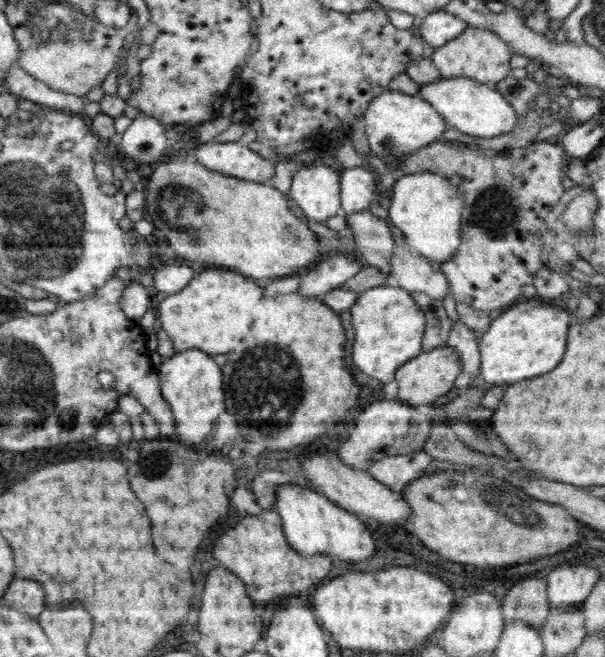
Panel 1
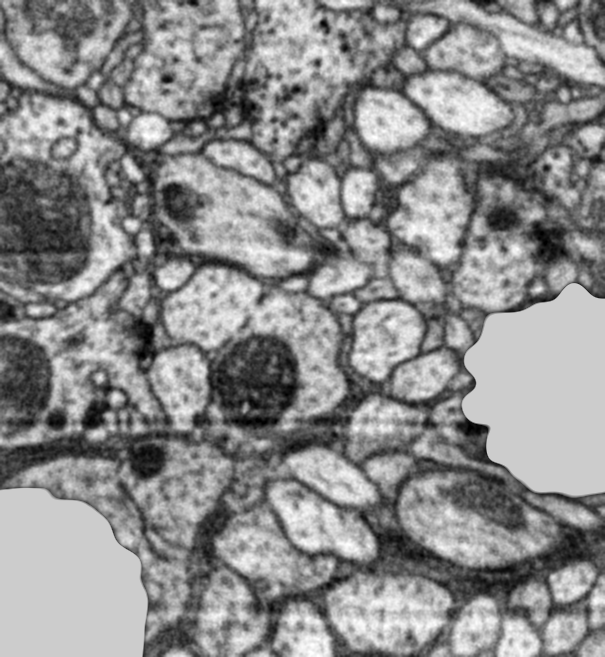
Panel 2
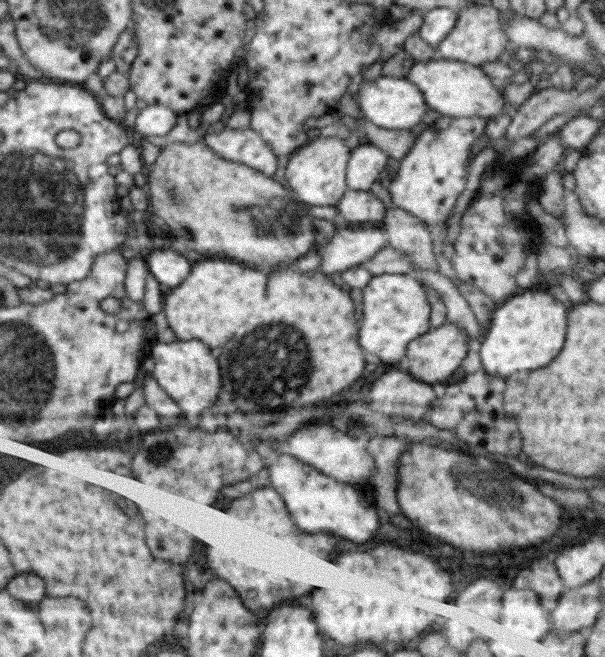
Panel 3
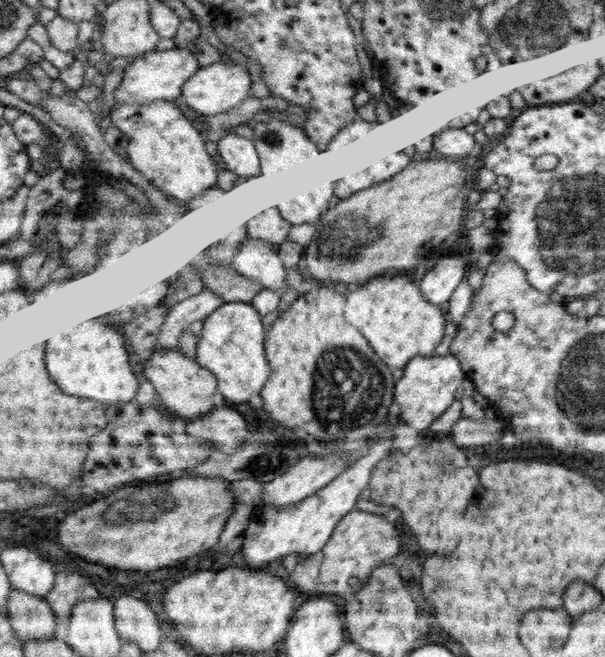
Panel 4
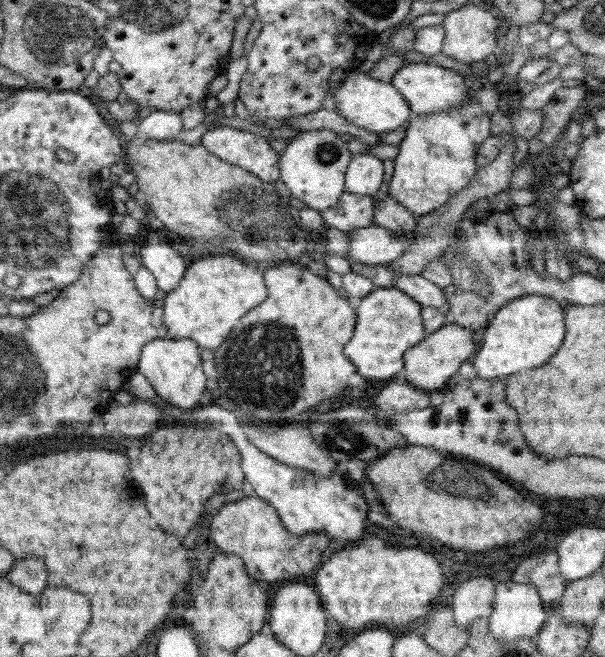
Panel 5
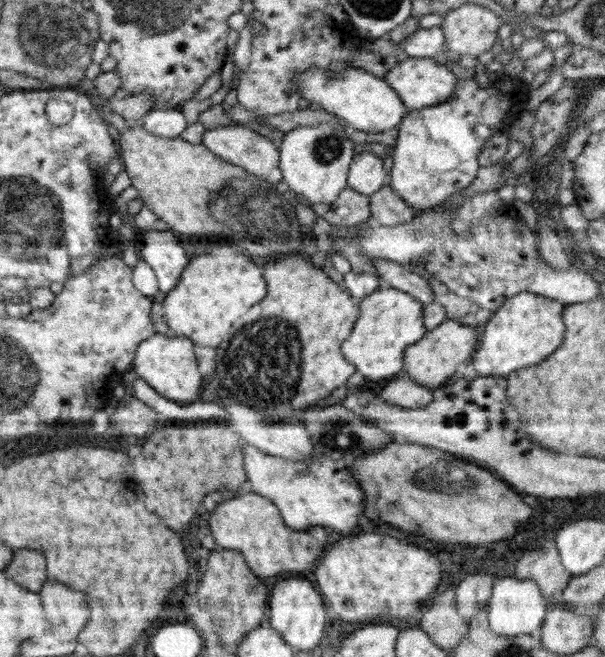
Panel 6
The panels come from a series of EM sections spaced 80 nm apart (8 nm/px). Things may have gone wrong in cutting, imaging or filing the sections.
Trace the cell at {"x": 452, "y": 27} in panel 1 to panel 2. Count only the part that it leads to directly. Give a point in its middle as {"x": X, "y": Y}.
{"x": 424, "y": 29}

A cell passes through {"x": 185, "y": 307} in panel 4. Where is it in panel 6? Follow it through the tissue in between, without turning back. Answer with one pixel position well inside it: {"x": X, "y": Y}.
{"x": 391, "y": 274}

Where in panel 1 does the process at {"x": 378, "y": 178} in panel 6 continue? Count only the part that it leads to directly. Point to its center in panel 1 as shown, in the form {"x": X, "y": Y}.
{"x": 358, "y": 184}

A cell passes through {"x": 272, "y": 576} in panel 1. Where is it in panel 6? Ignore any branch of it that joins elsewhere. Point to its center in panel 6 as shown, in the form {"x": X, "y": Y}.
{"x": 250, "y": 523}

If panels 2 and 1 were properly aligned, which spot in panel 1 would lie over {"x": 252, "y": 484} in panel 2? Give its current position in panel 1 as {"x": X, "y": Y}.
{"x": 258, "y": 485}

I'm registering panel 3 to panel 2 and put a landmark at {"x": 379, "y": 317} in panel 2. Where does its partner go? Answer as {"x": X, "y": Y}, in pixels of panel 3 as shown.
{"x": 385, "y": 292}

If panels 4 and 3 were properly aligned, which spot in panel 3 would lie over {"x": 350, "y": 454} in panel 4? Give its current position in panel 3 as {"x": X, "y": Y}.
{"x": 266, "y": 424}

